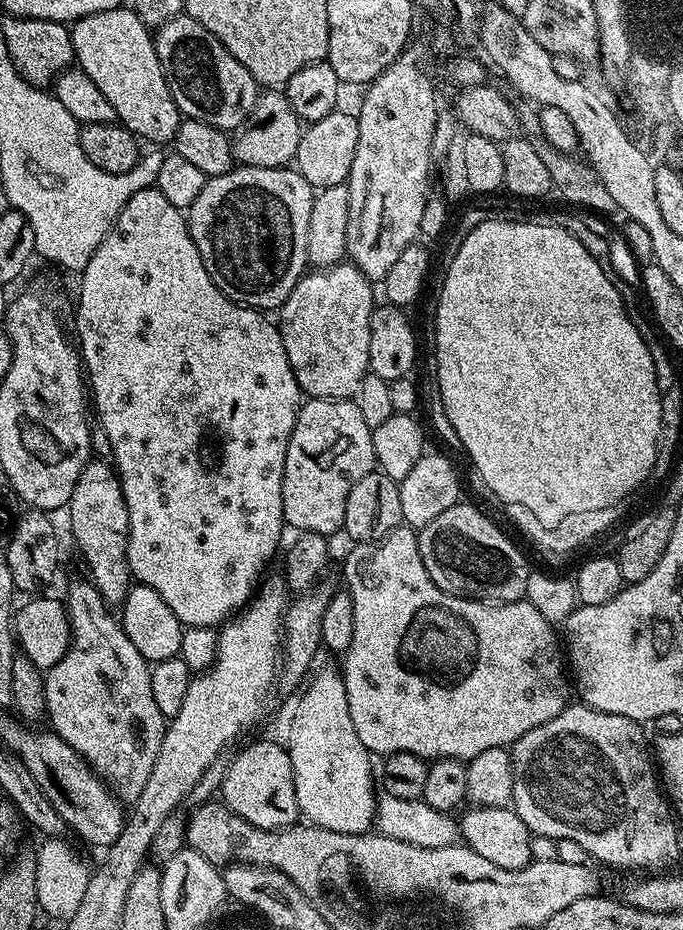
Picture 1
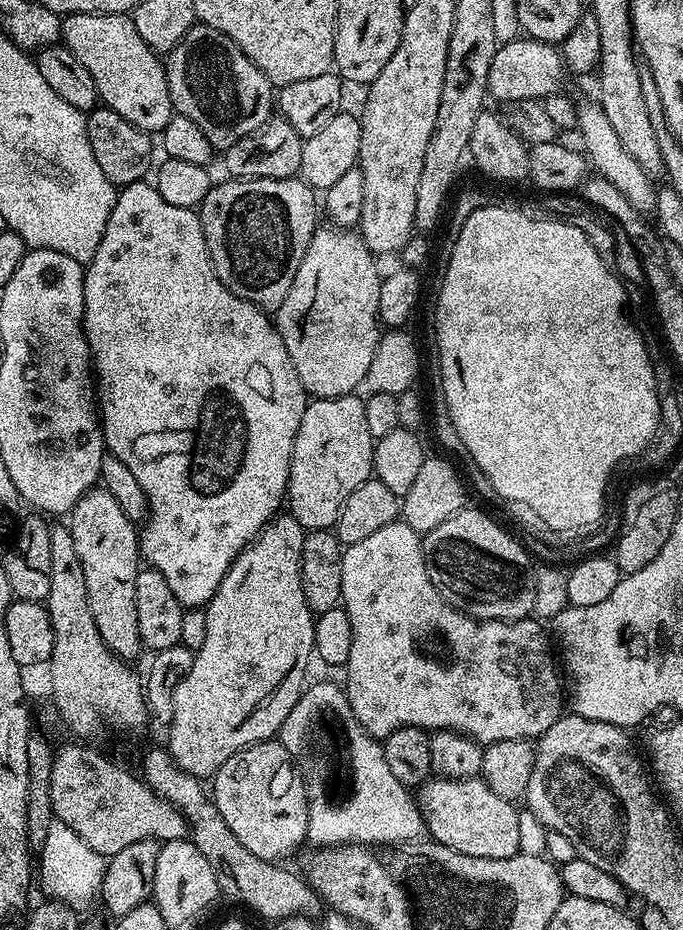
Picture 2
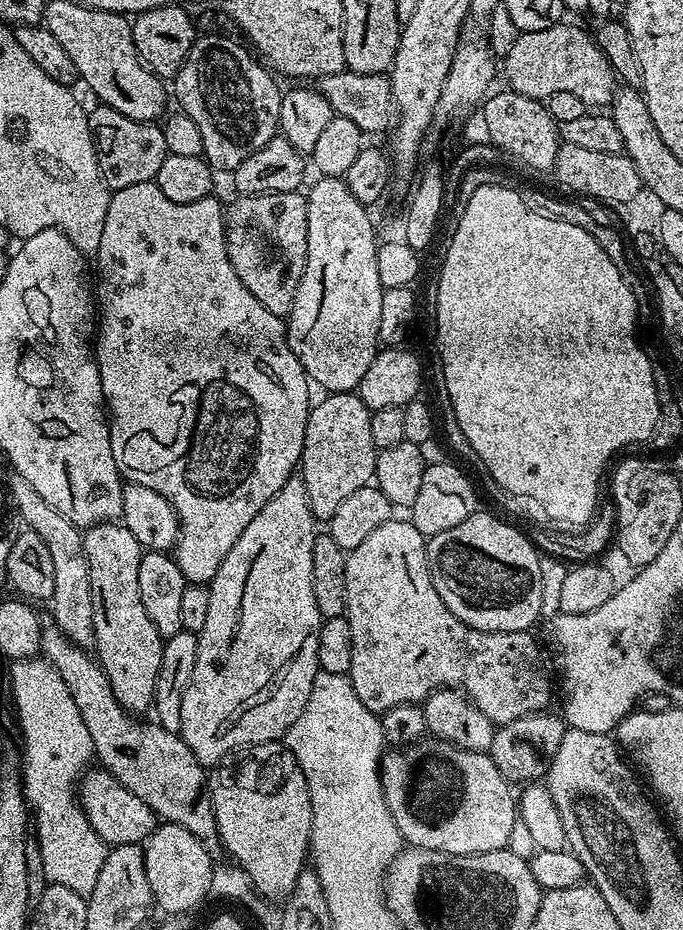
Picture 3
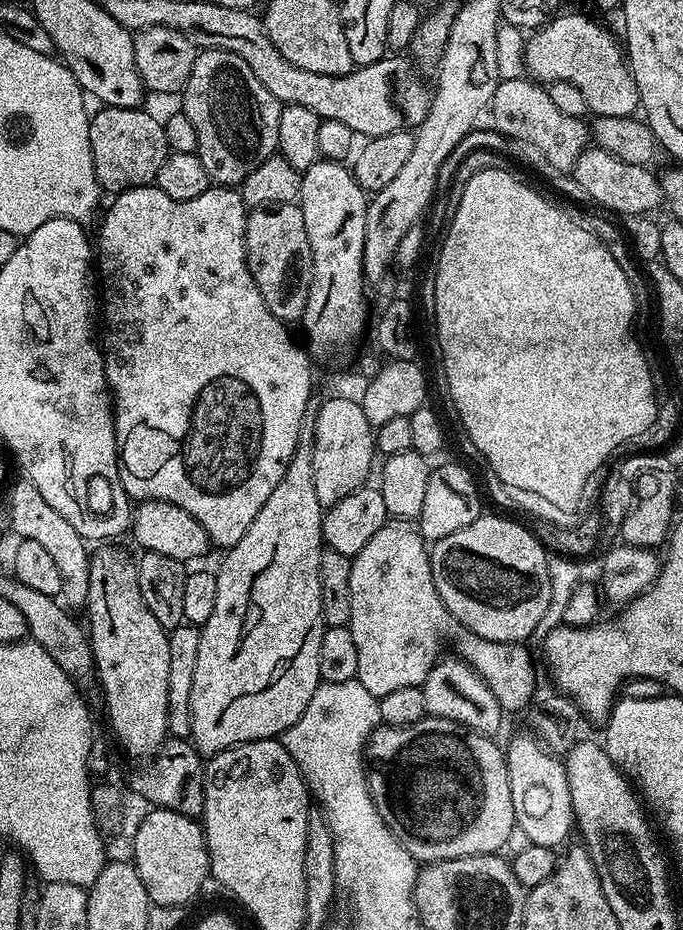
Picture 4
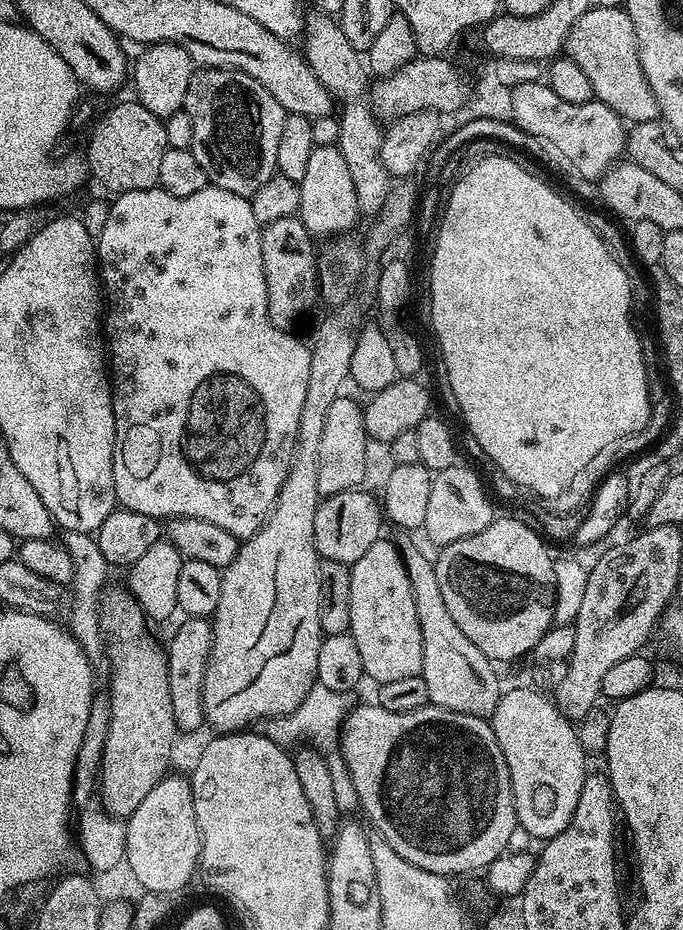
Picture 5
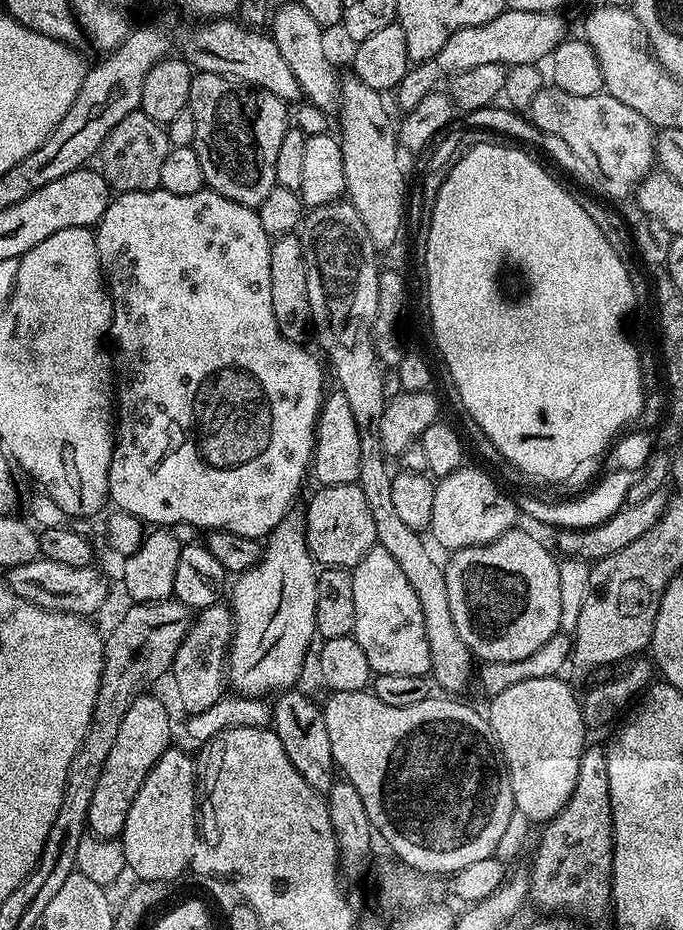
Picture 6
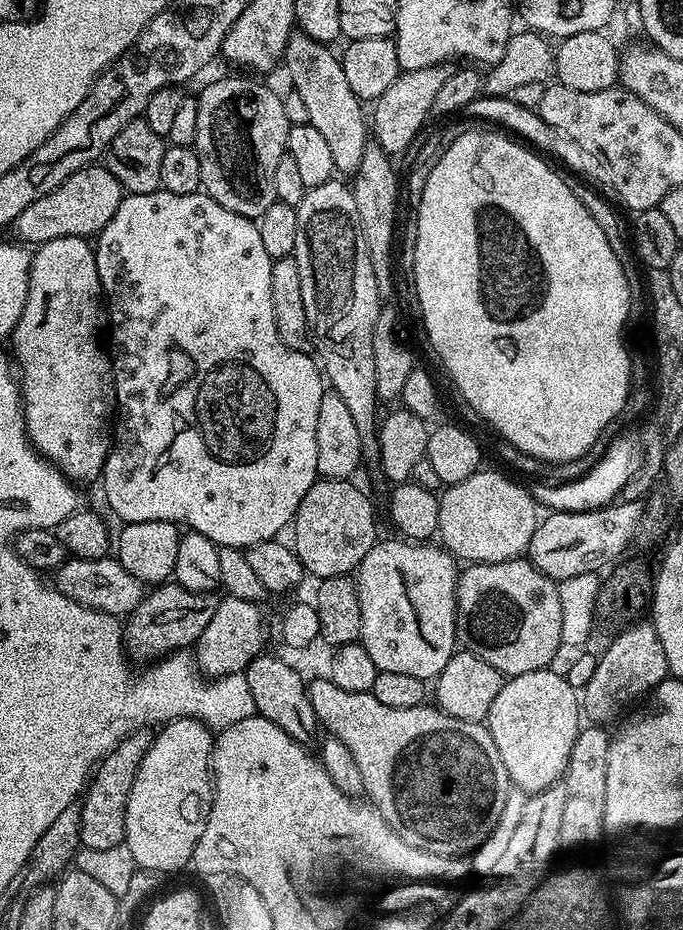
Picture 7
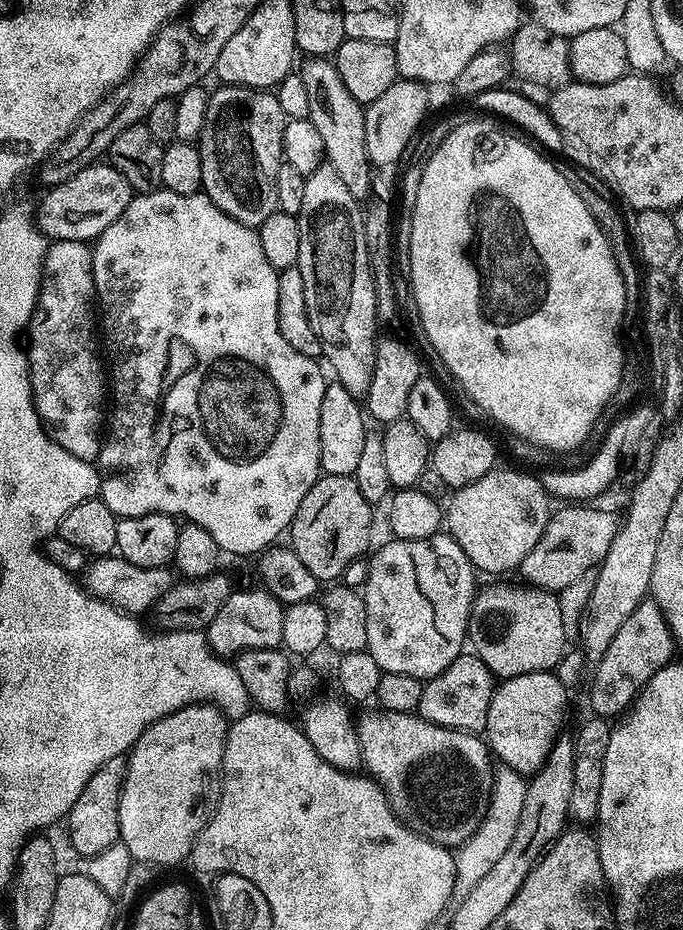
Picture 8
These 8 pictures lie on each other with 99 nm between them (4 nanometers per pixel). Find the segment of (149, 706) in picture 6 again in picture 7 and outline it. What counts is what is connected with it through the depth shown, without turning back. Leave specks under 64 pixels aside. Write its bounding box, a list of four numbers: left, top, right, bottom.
[80,730,149,850]

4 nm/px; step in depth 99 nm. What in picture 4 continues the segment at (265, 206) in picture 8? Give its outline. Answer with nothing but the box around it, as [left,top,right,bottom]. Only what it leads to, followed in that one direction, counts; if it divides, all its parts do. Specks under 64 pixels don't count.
[182,48,281,186]

